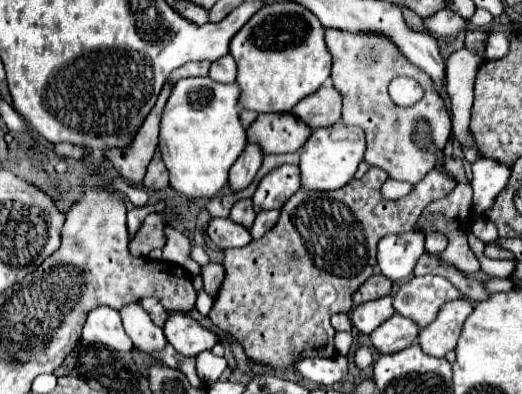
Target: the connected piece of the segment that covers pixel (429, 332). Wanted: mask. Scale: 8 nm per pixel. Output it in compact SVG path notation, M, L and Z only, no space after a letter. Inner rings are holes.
M466 298L442 306L436 322L420 330L418 342L422 350L430 356L446 356L450 350L454 350L462 324L472 314L472 310L474 308Z

